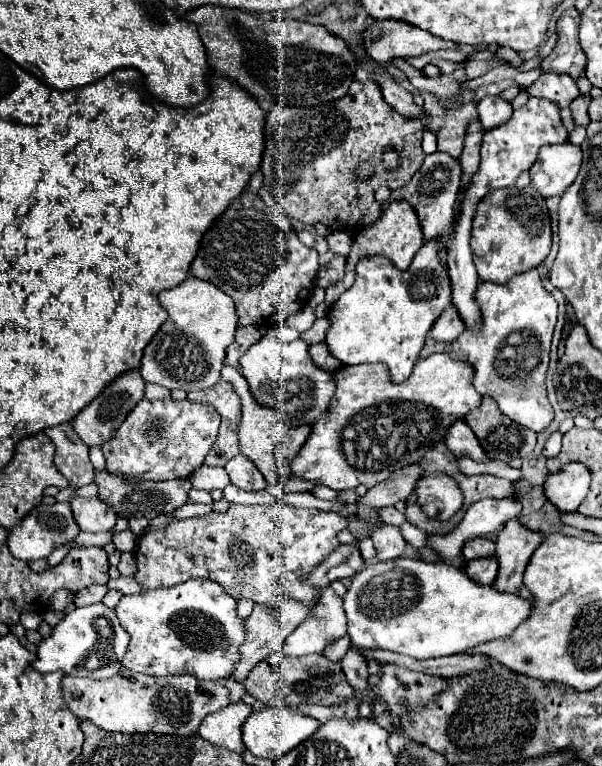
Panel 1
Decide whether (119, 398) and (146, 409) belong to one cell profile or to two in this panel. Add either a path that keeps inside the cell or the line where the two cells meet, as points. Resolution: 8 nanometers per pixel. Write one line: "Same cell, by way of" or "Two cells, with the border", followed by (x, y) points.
Two cells, with the border (101, 447), (111, 441), (112, 436), (120, 429), (128, 414), (133, 410), (133, 407), (145, 397)

